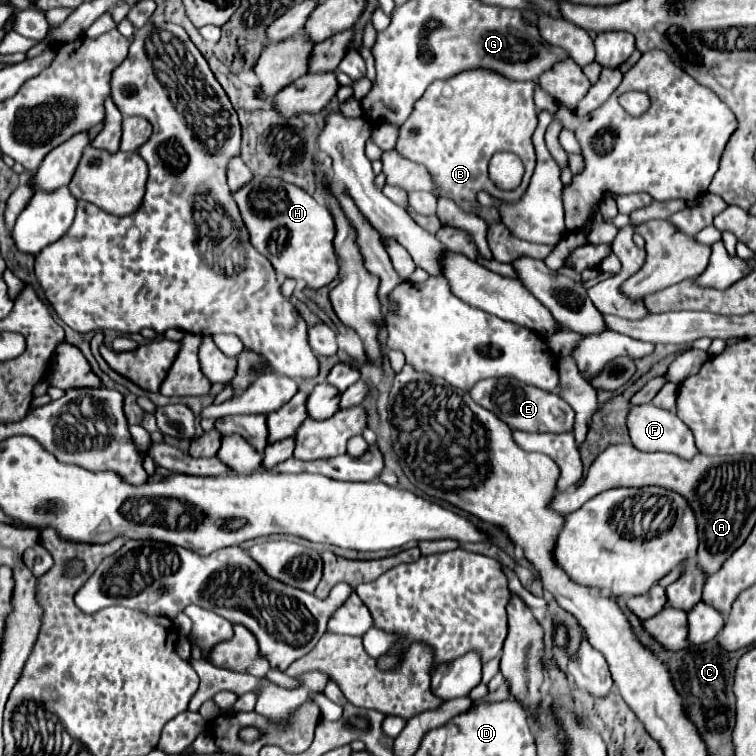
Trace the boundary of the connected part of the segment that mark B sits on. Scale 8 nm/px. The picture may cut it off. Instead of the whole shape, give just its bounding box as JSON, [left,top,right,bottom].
[396,70,536,222]

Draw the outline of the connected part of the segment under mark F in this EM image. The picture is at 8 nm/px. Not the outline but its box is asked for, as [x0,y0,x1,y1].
[626,404,698,458]

